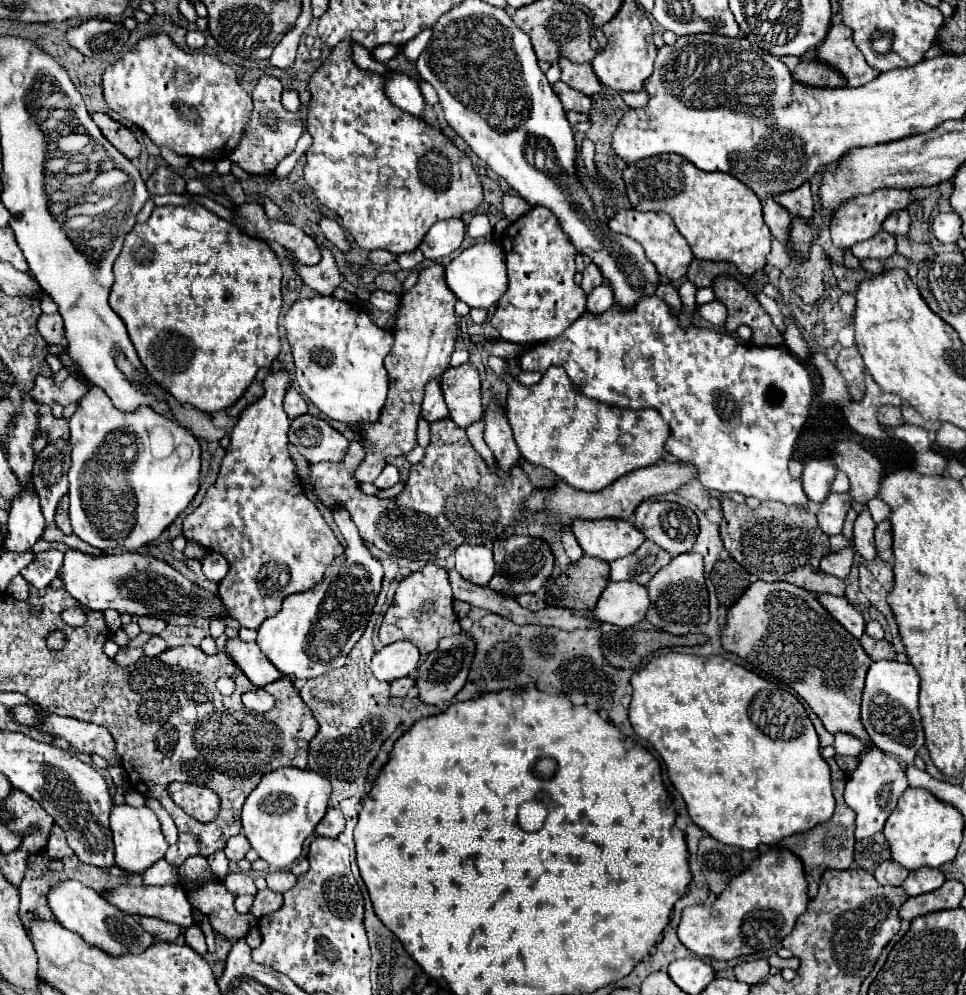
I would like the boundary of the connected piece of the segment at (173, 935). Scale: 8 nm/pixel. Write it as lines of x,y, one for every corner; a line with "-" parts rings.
141,917
141,925
143,929
147,929
155,939
159,941
177,941
177,937
181,935
181,927
175,923
165,923
161,919
155,917

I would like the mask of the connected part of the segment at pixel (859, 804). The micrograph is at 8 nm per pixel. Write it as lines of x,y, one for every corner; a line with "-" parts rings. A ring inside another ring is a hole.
867,745
865,751
859,755
859,765
849,775
849,781
845,787
845,803
849,809
857,813
855,839
865,839
879,833
889,813
895,809
897,799
905,793
905,789
907,789
907,777
899,761
883,753
881,749
875,749
875,745

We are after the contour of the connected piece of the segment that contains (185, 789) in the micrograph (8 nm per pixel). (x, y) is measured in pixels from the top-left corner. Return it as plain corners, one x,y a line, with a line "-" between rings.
171,783
167,791
169,797
199,823
213,821
221,809
217,793
213,793
207,787
197,787
193,783

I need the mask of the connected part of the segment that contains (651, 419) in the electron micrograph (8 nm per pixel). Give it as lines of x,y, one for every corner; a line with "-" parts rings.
549,367
547,373
541,377
539,383
531,387
523,387
515,381
509,373
502,375
508,384
507,403
505,403
505,417
513,429
513,439
521,451
521,455
533,463
551,469
561,481
581,491
601,491
619,477
655,465
663,457
663,443
669,435
669,425
663,417
653,409
617,409
605,403
593,401
585,397
567,377
561,367

